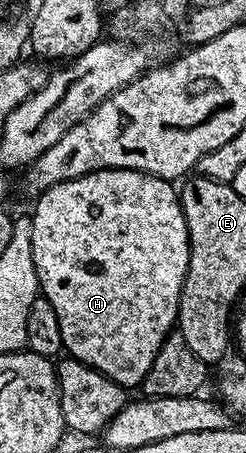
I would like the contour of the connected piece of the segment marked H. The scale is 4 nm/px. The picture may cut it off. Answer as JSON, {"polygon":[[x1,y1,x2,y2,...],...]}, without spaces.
{"polygon":[[104,168,74,180,64,180,36,197,37,209,31,212,33,233,33,261,37,271,37,287,40,295,46,296,55,306,55,314,59,317,59,334,63,334,63,349,72,359,83,362,99,374,111,378,118,386,126,390,144,385,147,370,151,370,151,362,155,362,155,354,159,354,159,346,174,331,179,310,179,298,183,290,183,282,189,265,189,231,183,218,181,197,178,189,170,181,152,176,146,172,136,172,130,168]]}

